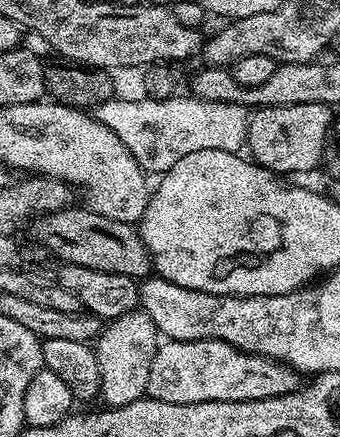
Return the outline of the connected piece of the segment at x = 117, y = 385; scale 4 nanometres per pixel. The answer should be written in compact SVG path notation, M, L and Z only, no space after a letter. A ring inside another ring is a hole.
M138 308L112 319L95 339L99 380L99 398L106 407L131 404L131 400L146 397L149 389L149 369L157 355L159 335L151 316Z

